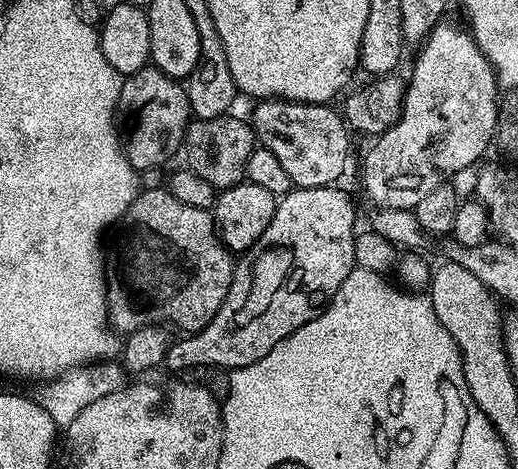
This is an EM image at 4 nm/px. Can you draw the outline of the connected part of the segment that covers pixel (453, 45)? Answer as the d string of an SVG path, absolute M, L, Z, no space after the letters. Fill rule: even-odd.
M442 21L437 23L433 26L433 32L429 35L428 39L425 40L424 43L420 44L419 51L421 53L418 55L417 60L413 63L413 76L410 79L407 79L407 86L405 88L405 104L401 107L401 115L395 121L395 125L391 125L389 128L386 129L384 133L379 136L376 136L375 142L377 143L374 145L373 148L370 149L369 152L365 155L365 191L367 194L370 195L371 198L377 202L376 206L378 208L383 207L390 207L391 209L403 209L404 211L411 211L414 210L418 205L419 201L423 201L423 197L427 197L427 193L431 193L431 189L435 189L440 185L440 183L446 182L450 177L456 174L457 171L467 169L468 167L474 166L477 163L476 159L480 157L481 154L484 153L485 150L489 147L489 142L492 144L494 142L495 136L497 134L497 122L498 122L498 108L499 108L499 84L496 73L493 71L492 65L488 61L488 57L486 57L481 51L479 45L473 39L472 35L466 28L463 26L456 27L455 24L449 23L450 21Z

